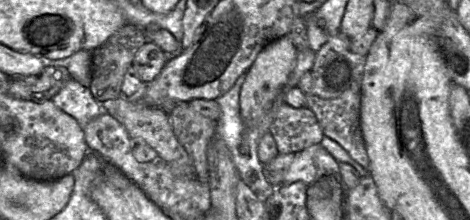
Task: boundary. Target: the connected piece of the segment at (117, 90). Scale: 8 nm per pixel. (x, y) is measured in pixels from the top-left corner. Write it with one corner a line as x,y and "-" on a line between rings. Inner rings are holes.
126,24
93,51
89,90
97,102
121,96
124,75
137,50
146,42
141,29

